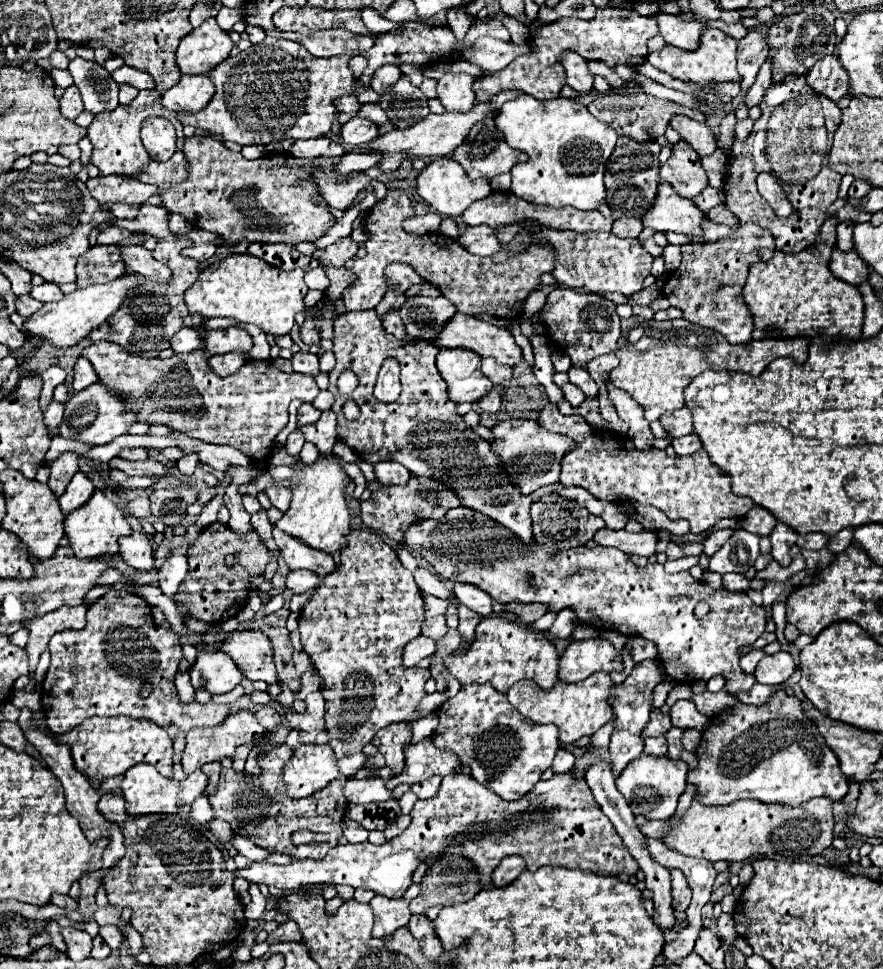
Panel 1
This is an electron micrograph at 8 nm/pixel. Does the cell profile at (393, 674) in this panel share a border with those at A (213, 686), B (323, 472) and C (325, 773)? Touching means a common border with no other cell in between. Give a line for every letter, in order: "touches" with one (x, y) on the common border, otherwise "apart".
A: apart
B: touches (345, 540)
C: touches (333, 750)

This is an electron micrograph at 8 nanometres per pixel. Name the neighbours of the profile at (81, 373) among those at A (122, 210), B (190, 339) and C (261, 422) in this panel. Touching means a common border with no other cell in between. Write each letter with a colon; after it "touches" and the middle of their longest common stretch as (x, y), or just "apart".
A: apart
B: apart
C: touches (91, 365)

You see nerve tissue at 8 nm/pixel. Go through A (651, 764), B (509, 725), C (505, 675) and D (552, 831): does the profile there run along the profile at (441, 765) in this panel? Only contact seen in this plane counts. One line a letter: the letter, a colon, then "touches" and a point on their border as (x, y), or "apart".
A: apart
B: touches (446, 748)
C: apart
D: touches (450, 773)

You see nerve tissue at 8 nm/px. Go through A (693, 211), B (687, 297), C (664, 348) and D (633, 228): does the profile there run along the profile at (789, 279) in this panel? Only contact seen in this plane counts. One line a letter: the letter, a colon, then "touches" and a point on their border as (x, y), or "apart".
A: apart
B: touches (743, 290)
C: touches (799, 337)
D: apart

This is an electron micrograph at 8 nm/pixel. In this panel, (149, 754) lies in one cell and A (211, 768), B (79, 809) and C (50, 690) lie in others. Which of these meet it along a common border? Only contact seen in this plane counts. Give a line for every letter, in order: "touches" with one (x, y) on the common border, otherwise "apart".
A: apart
B: touches (72, 757)
C: touches (117, 715)

